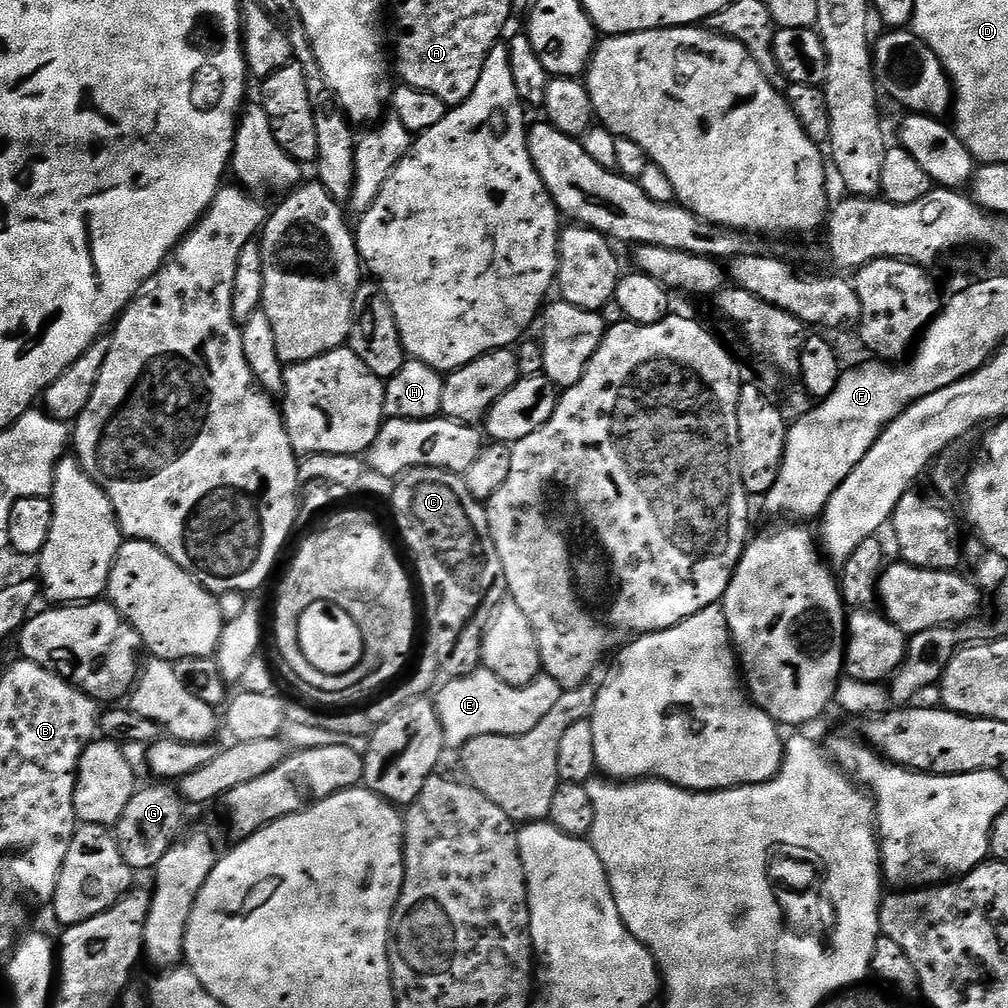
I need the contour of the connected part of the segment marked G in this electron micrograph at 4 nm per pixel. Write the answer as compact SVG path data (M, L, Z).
M152 782L149 788L137 787L136 793L126 805L126 810L122 810L122 818L118 818L118 822L114 825L116 841L122 850L122 858L126 858L126 862L133 870L137 873L144 872L147 868L148 871L155 870L158 862L162 862L162 857L166 855L166 850L170 850L170 846L181 839L180 827L184 824L184 808L186 809L185 801L171 783Z

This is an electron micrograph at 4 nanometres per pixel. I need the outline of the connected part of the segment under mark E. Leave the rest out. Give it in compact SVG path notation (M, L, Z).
M477 670L468 676L457 676L447 682L449 684L441 683L435 689L434 703L438 718L442 722L445 745L452 747L453 744L456 750L463 749L464 744L470 742L470 738L478 738L482 734L513 736L514 734L526 734L526 730L534 730L534 726L538 726L538 722L542 722L542 718L546 718L546 713L553 708L554 702L558 702L562 691L560 684L554 682L554 678L543 674L537 676L534 682L521 688L515 688L502 682L502 678L498 678L487 670Z

